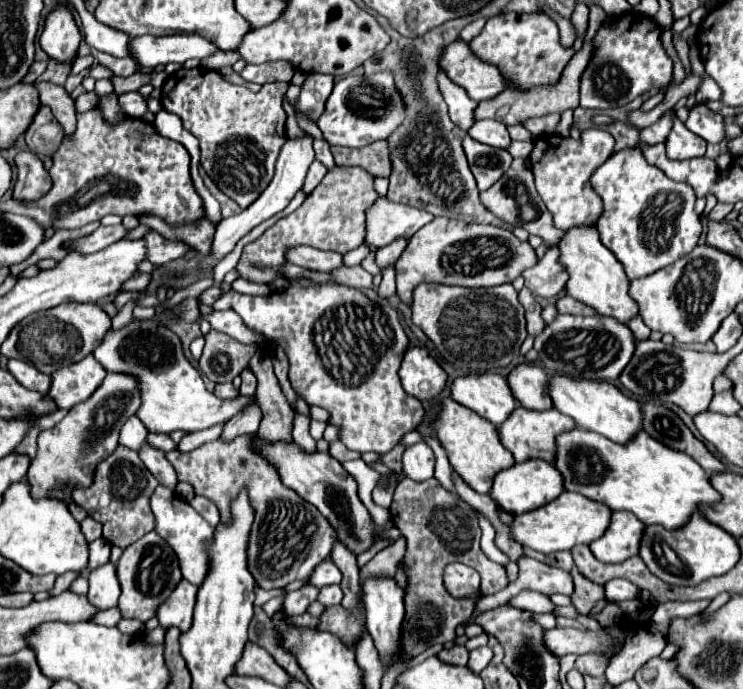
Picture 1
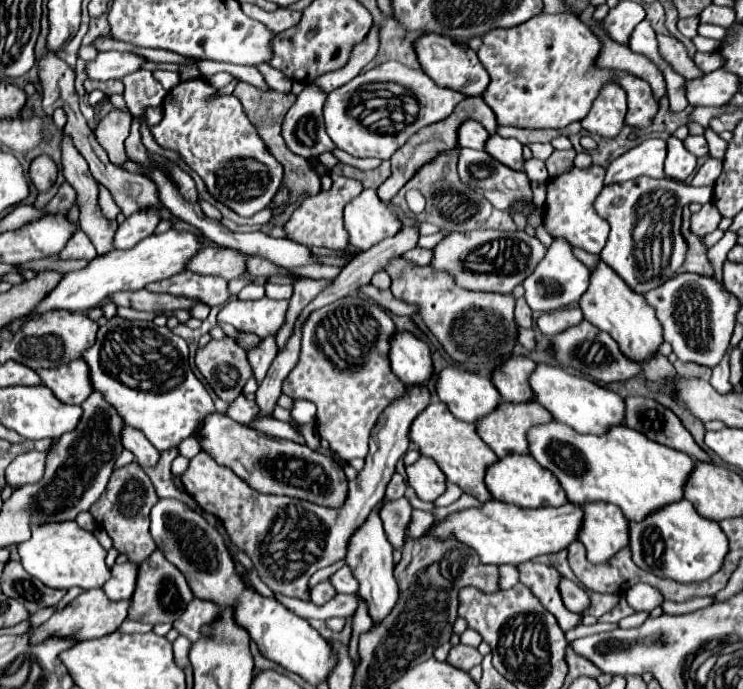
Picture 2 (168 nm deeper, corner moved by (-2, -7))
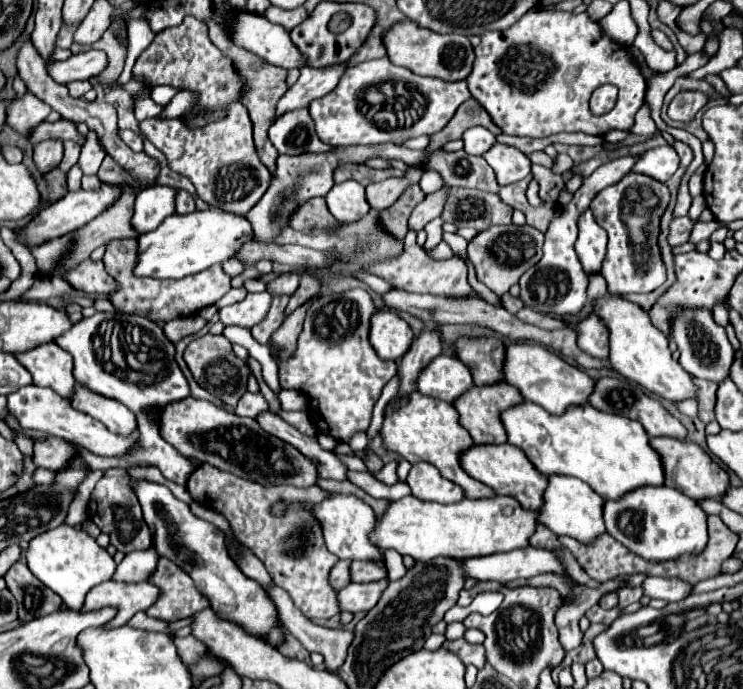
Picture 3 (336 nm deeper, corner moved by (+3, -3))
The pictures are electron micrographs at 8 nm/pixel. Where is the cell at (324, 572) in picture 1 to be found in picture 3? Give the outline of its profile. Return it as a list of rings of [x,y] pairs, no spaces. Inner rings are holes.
[[[352,561],[350,565],[350,581],[352,583],[370,583],[386,577],[386,567],[374,561]]]

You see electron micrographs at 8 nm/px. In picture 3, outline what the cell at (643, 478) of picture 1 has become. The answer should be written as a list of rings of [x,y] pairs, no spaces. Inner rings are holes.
[[[526,401],[522,405],[506,409],[502,413],[502,423],[508,433],[508,443],[522,449],[542,475],[550,477],[550,473],[554,473],[554,475],[562,473],[562,475],[576,477],[576,479],[588,483],[602,499],[620,501],[626,493],[630,493],[638,487],[664,485],[664,469],[662,469],[662,461],[658,457],[658,451],[650,445],[650,437],[642,429],[642,425],[628,417],[602,413],[602,411],[594,409],[592,405],[570,407],[562,417],[558,417],[558,415],[550,415],[546,409]]]

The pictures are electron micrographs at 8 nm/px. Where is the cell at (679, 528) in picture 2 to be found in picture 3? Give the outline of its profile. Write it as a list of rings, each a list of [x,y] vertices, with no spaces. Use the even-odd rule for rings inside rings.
[[[640,487],[620,501],[604,503],[608,533],[646,561],[672,561],[682,555],[700,555],[708,543],[706,513],[684,493],[662,487]]]

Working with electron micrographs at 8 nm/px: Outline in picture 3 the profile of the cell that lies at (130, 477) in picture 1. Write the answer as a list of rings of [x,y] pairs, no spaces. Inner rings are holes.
[[[114,471],[110,475],[104,475],[104,479],[100,481],[100,489],[104,493],[104,499],[102,501],[100,499],[90,501],[90,519],[100,527],[102,533],[110,535],[110,543],[122,553],[142,551],[142,549],[152,547],[152,533],[148,529],[148,525],[142,521],[142,507],[140,507],[138,497],[128,487],[126,471]],[[114,475],[120,481],[116,485],[112,483]]]

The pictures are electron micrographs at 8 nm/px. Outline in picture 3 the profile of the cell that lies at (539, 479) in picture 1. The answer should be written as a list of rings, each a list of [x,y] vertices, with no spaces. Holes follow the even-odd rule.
[[[504,443],[504,445],[476,445],[462,453],[462,467],[464,471],[480,483],[486,483],[496,495],[510,495],[520,501],[526,509],[540,509],[542,507],[542,493],[546,491],[546,475],[538,473],[530,459],[522,453],[522,449]]]

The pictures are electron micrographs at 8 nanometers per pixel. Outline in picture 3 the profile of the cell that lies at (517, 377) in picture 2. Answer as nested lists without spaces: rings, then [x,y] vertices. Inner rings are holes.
[[[458,339],[456,353],[470,369],[476,385],[506,383],[502,375],[506,347],[500,339]]]

